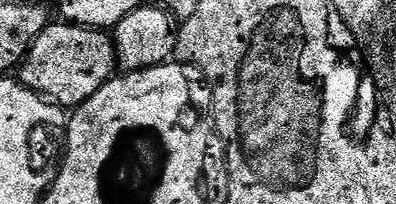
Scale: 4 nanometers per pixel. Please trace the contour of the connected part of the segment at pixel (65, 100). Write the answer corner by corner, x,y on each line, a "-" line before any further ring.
53,21
35,37
20,64
20,82
38,95
65,109
76,109
86,103
118,70
112,38
104,30
78,27
68,21

